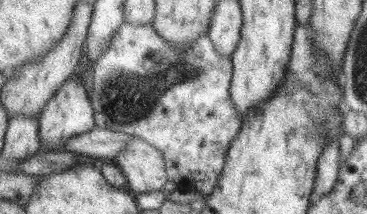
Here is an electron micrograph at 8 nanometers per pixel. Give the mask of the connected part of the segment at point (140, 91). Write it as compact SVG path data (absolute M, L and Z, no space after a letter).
M122 22L111 37L111 43L91 66L93 87L90 103L94 126L130 134L159 150L164 158L168 180L179 191L196 191L207 196L216 188L231 141L242 121L233 108L228 88L232 75L230 56L215 52L207 32L187 50L173 50L157 35L152 24L133 26Z

